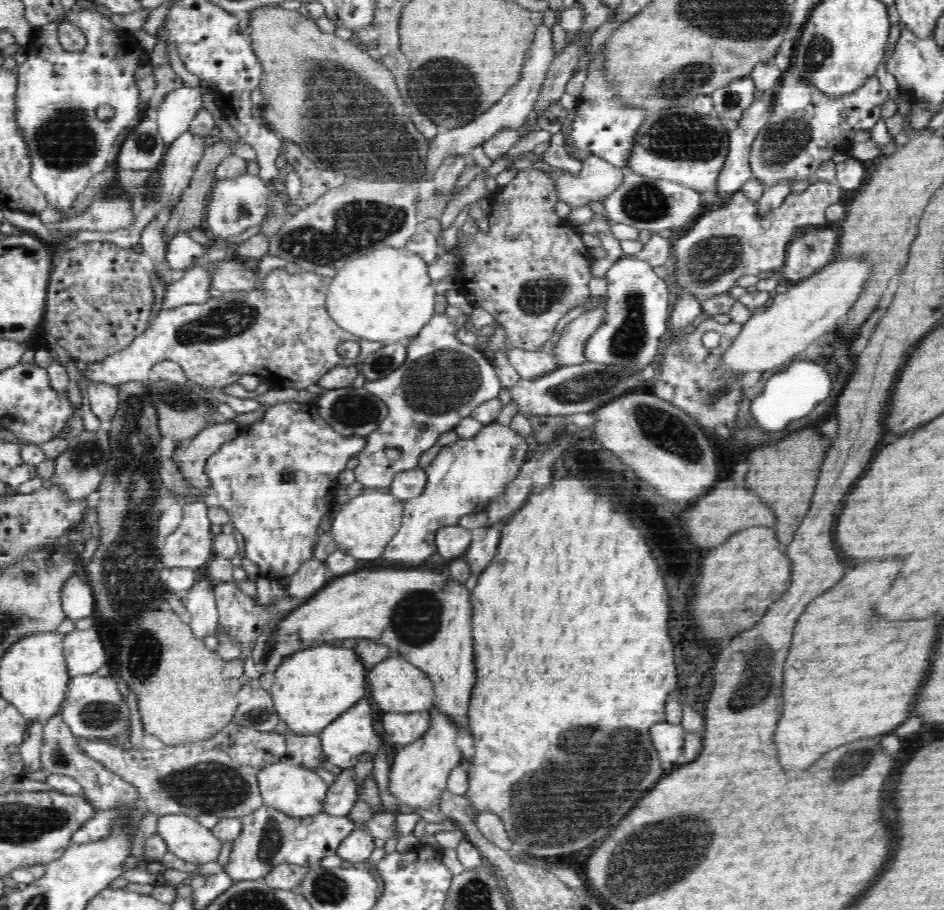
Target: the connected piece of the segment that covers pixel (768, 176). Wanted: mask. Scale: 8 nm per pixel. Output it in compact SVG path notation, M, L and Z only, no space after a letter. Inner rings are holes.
M790 66L784 73L778 86L778 92L772 100L770 118L767 119L766 126L758 133L758 136L751 144L749 165L752 177L757 178L765 188L776 186L780 182L808 182L814 184L817 181L816 170L822 162L831 160L834 154L847 153L854 142L854 135L858 130L870 130L878 120L883 120L880 116L882 104L889 99L889 93L881 85L881 82L871 75L862 86L846 94L846 96L828 96L818 87L804 79Z

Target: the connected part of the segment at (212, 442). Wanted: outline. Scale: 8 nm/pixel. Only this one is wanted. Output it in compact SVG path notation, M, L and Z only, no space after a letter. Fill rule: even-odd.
M223 420L217 425L207 426L196 437L180 444L172 453L184 478L202 492L210 483L210 477L205 473L208 458L212 456L225 442L233 440L241 430L235 422Z

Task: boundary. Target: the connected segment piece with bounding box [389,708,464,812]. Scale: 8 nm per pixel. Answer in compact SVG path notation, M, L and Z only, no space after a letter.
M432 708L428 711L432 713L432 726L417 741L404 745L395 754L390 766L389 789L399 803L437 812L440 796L446 790L452 770L464 760L462 752L456 746L458 729L454 728L454 725L437 710Z

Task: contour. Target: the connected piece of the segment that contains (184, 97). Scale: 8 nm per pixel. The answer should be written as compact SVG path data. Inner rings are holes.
M178 88L166 94L157 105L157 127L160 138L169 147L181 134L188 132L189 124L202 108L200 92L194 88Z

